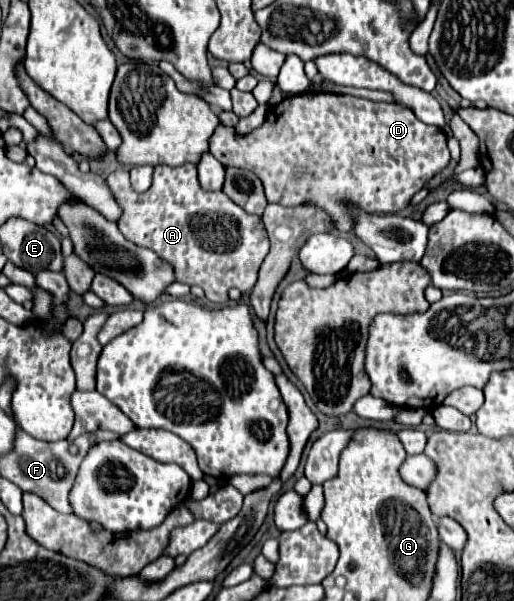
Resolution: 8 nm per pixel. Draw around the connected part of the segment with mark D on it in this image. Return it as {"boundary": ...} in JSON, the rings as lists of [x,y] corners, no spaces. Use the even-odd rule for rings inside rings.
{"boundary":[[[306,92],[284,98],[268,110],[266,122],[244,138],[234,138],[234,128],[220,124],[208,142],[210,154],[224,166],[252,170],[262,180],[270,204],[276,202],[288,208],[312,204],[330,216],[332,226],[338,232],[352,232],[344,202],[358,204],[360,208],[366,208],[366,212],[394,214],[406,208],[410,198],[450,162],[444,132],[418,120],[410,108],[398,102],[372,102],[328,92]]]}

